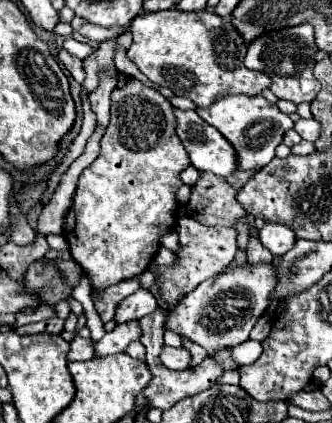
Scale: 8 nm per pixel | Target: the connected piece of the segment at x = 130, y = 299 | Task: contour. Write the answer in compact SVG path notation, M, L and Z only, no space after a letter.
M138 289L132 295L128 295L124 301L120 301L114 319L116 319L116 323L124 323L124 321L140 319L156 309L158 309L156 297L148 289Z

